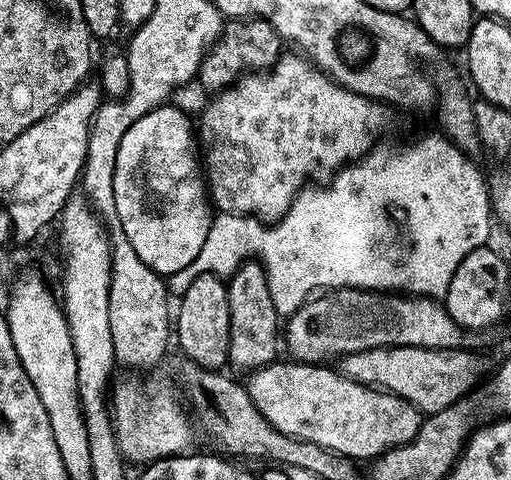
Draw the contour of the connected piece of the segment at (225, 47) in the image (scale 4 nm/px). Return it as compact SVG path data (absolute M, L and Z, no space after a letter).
M236 19L225 24L216 44L204 54L200 65L198 82L208 95L223 93L225 89L237 84L242 75L249 71L267 71L282 56L282 39L268 21L259 19Z

